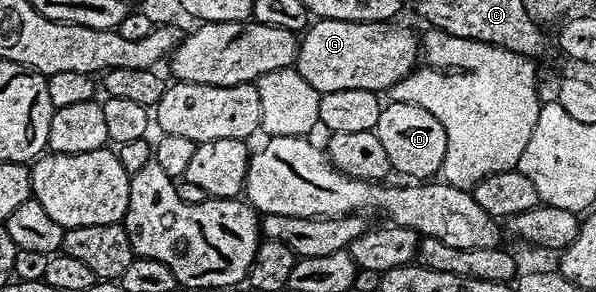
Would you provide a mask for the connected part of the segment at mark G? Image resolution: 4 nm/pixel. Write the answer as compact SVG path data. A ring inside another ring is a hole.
M316 19L302 33L293 67L301 74L304 84L320 94L333 90L386 93L401 78L415 71L421 56L420 37L397 25Z

